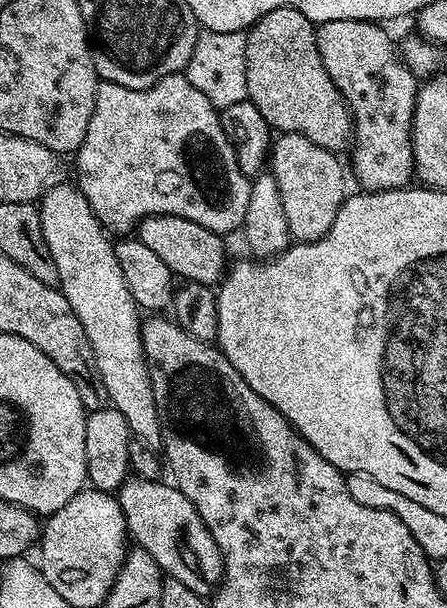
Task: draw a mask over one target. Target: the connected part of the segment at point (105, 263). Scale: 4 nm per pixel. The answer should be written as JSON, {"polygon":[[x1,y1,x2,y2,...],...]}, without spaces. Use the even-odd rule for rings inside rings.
{"polygon":[[68,184,54,186,38,202,42,235,46,235,46,247,50,247,50,255,54,255,58,267,58,288,66,295,66,303,70,303,90,339,109,406,122,411,137,440,159,450,163,444,161,423,140,334,141,310,130,295,130,287,126,287,126,279,122,279,115,244,94,215,86,195,75,184]]}

